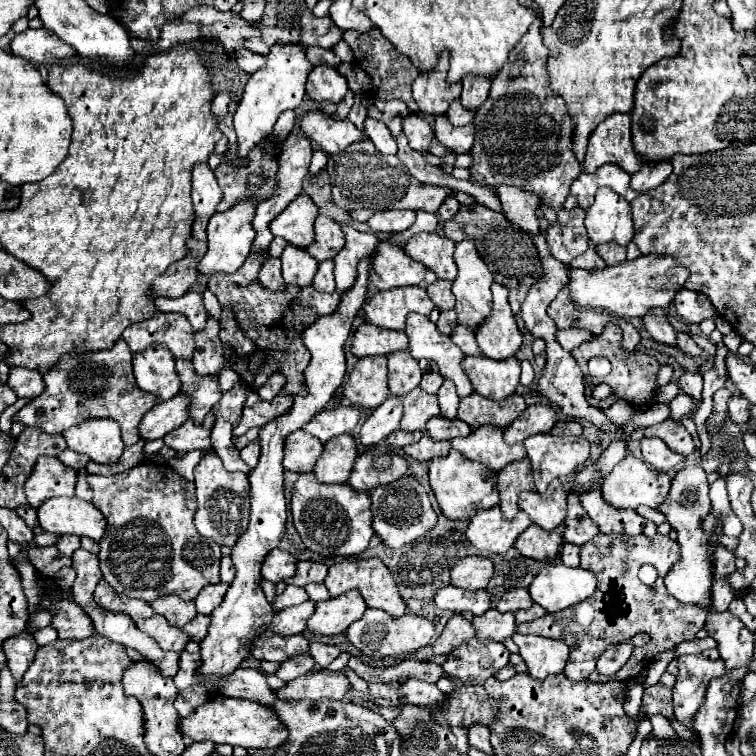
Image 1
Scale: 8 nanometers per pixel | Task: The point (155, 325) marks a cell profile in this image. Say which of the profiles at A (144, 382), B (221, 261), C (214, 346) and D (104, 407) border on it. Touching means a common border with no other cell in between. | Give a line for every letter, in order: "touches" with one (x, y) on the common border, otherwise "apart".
A: touches (161, 345)
B: apart
C: touches (194, 346)
D: touches (127, 345)

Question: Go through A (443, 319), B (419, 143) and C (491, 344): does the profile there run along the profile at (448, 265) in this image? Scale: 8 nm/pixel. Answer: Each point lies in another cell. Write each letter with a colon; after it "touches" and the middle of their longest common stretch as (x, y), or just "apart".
A: apart
B: apart
C: apart

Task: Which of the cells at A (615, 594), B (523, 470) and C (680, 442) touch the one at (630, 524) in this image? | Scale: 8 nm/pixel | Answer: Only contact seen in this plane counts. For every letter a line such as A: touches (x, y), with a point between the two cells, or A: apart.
A: touches (620, 534)
B: apart
C: apart

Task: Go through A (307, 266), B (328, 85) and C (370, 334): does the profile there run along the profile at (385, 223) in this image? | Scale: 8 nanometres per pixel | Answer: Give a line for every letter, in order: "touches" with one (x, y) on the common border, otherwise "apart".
A: apart
B: apart
C: apart

